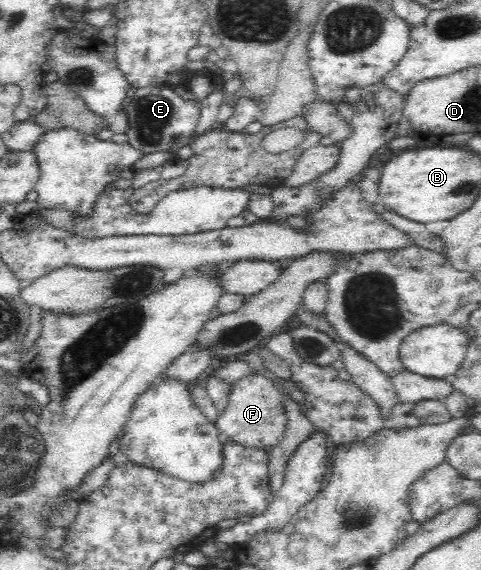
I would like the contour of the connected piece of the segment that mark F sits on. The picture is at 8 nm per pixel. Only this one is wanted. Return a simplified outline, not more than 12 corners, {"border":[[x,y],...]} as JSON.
{"border":[[254,372],[230,384],[222,439],[265,450],[285,431],[281,393]]}

